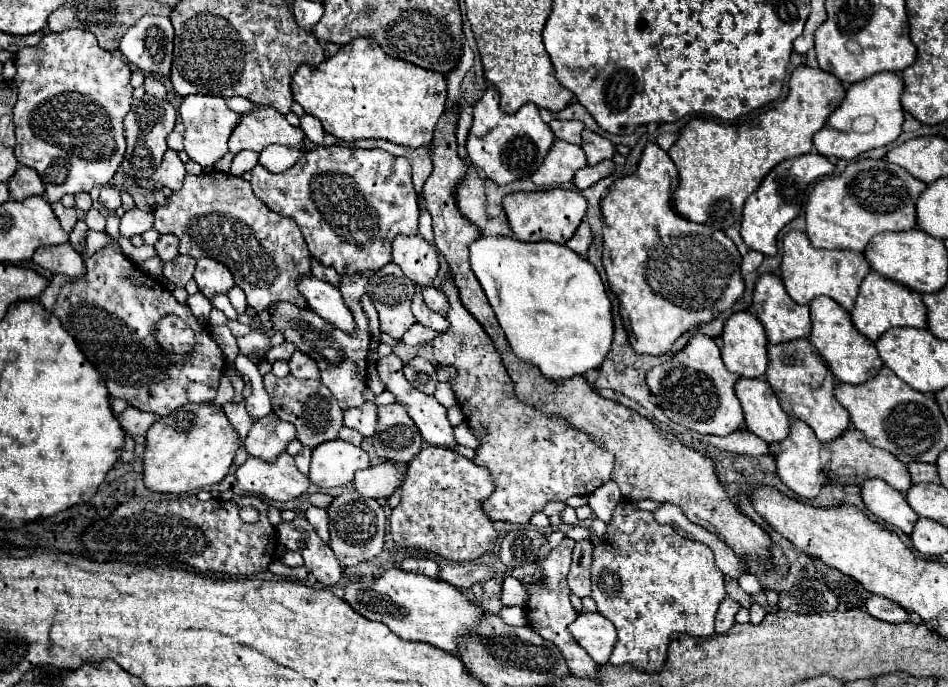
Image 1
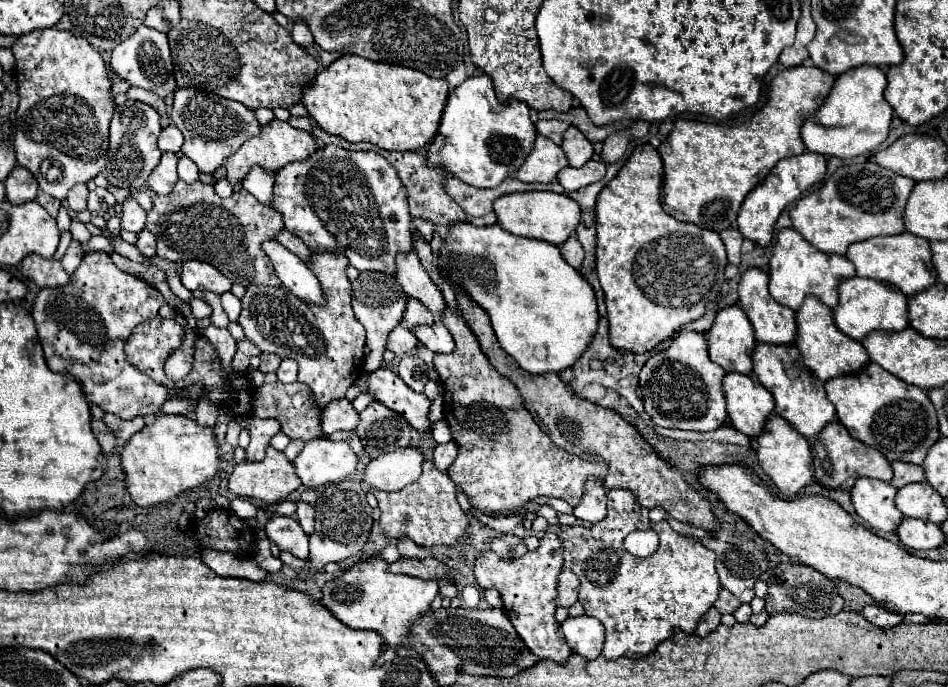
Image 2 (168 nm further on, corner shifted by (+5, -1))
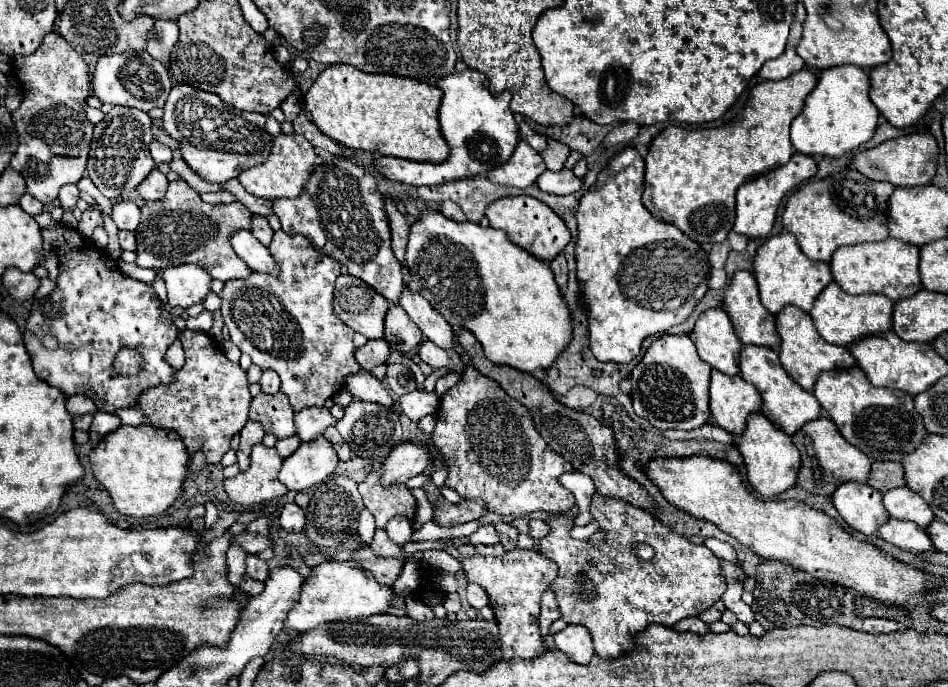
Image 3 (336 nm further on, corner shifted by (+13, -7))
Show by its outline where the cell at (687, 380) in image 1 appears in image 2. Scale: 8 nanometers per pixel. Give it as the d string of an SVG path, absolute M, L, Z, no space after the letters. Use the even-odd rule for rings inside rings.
M680 331L672 339L672 345L662 353L652 355L640 371L644 411L660 427L714 431L724 425L728 417L722 391L724 377L726 371L708 357L706 337L696 331Z

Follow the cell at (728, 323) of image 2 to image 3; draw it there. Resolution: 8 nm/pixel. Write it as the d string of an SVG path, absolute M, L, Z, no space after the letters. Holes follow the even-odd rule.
M722 307L708 309L700 315L692 335L696 337L696 349L702 361L726 375L738 375L738 353L742 343L738 341L730 317Z

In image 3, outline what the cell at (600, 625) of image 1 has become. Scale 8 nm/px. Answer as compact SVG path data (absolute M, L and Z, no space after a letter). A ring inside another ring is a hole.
M568 625L564 631L554 635L554 643L556 643L556 649L566 653L570 661L580 665L590 663L594 655L592 637L584 625Z

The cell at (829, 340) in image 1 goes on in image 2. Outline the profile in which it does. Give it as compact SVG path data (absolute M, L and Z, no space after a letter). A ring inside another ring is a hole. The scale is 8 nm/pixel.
M814 295L804 299L804 305L796 311L796 315L798 315L796 317L796 323L798 323L796 347L802 351L806 367L820 381L828 381L828 379L834 379L834 377L858 373L870 363L870 357L866 355L866 349L862 347L862 343L858 343L858 341L850 339L848 335L844 335L842 331L838 331L838 327L834 323L832 309L824 307L824 303L820 299L814 299Z

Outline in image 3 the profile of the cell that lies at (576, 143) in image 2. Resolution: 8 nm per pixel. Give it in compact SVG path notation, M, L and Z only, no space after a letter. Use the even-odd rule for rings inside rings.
M548 139L548 145L546 145L546 149L540 155L542 155L542 159L544 159L544 163L546 163L546 167L550 171L558 171L558 169L562 169L566 157L570 155L570 149L560 145L554 139Z

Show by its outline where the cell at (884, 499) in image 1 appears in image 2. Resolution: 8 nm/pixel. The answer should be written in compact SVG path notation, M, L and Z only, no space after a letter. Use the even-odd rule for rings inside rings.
M860 477L856 479L850 495L856 513L864 519L864 523L878 531L896 531L898 523L902 523L904 515L894 507L896 487L886 481Z

